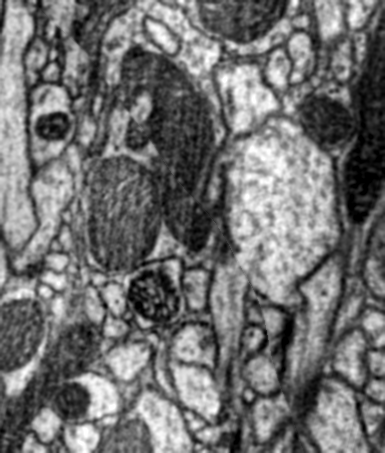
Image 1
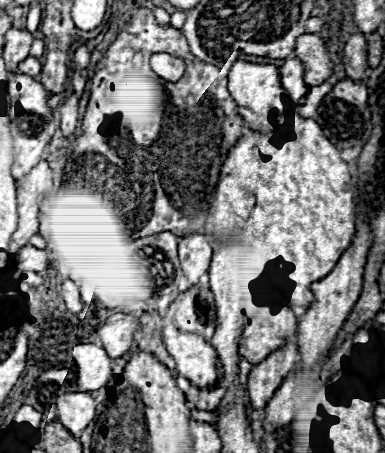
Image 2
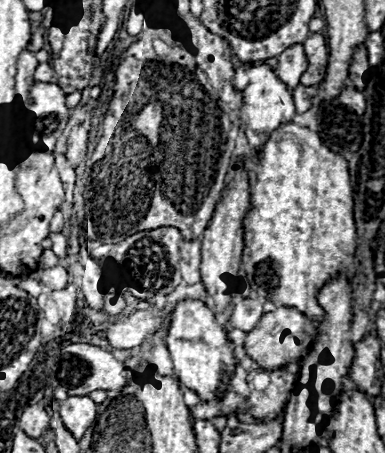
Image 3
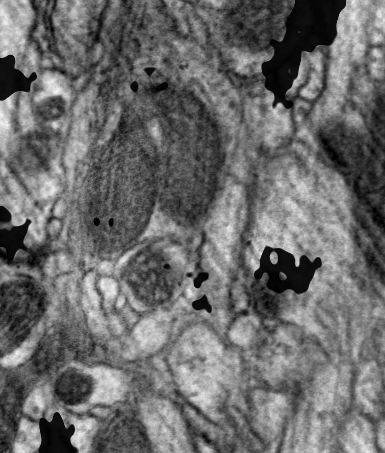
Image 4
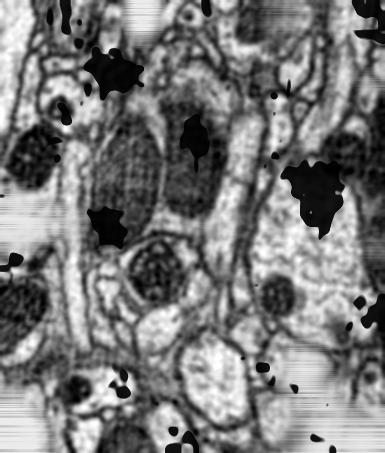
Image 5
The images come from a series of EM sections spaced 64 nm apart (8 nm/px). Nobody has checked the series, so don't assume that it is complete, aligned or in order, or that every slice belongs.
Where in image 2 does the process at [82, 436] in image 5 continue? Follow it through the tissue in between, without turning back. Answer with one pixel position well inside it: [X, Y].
[77, 411]

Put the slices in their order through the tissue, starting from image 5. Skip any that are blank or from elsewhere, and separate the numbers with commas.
5, 4, 3, 1, 2

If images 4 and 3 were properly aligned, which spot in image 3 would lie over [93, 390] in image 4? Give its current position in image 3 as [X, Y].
[95, 375]

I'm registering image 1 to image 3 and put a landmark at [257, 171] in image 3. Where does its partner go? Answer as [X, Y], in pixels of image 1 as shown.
[246, 171]

